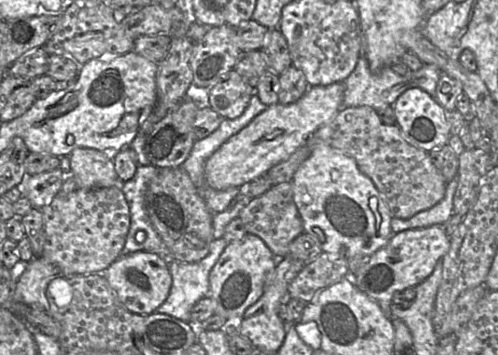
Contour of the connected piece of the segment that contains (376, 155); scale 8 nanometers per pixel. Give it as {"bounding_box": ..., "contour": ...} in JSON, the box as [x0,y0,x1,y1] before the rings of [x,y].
{"bounding_box":[263,106,447,219],"contour":[[[369,106],[341,108],[337,115],[318,128],[302,147],[263,176],[271,180],[272,186],[290,182],[296,170],[318,143],[326,143],[351,156],[359,170],[373,181],[393,217],[409,219],[433,207],[445,195],[447,182],[431,162],[429,153],[410,145],[396,124],[384,124],[377,110]]]}

